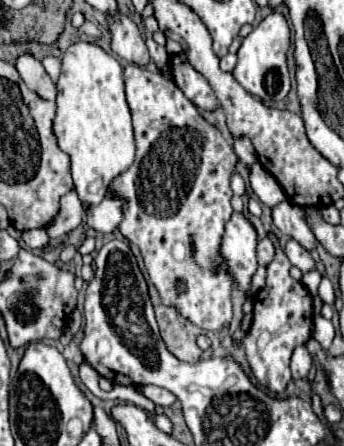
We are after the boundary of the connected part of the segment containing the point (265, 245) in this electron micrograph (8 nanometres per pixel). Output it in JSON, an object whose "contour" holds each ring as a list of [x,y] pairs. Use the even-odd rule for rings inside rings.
{"contour":[[[269,237],[261,239],[261,241],[257,243],[257,259],[259,259],[259,265],[267,267],[267,265],[273,261],[273,255],[275,255],[275,247],[273,247],[271,239],[269,239]]]}

